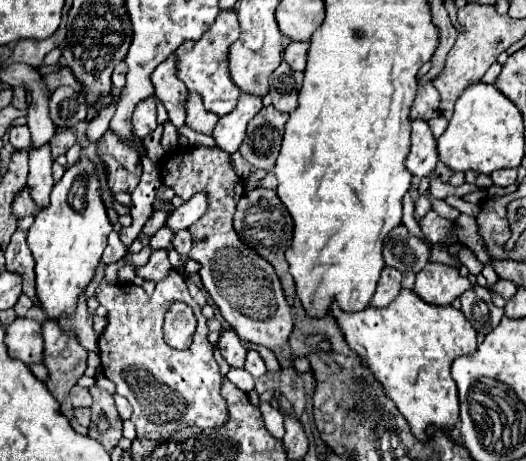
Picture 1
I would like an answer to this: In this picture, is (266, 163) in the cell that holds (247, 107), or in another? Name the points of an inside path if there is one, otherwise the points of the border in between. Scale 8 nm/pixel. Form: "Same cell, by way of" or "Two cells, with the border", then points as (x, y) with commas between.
Two cells, with the border (239, 150), (246, 135), (248, 122), (263, 107)

